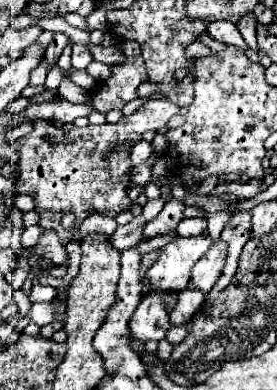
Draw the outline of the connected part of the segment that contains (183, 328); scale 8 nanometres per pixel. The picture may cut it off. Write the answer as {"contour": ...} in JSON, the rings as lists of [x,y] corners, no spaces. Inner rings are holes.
{"contour":[[[188,320],[188,322],[184,322],[184,324],[178,324],[178,326],[170,326],[170,330],[168,330],[168,334],[166,334],[166,338],[170,340],[170,344],[180,344],[180,342],[184,340],[190,324],[192,324],[192,320]]]}

